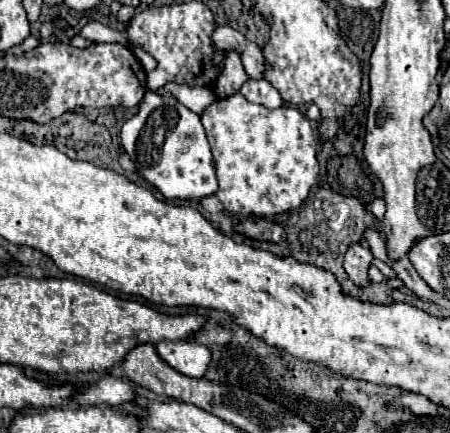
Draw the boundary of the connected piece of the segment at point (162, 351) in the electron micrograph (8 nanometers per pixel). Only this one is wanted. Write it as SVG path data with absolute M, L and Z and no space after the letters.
M179 340L179 342L159 342L157 354L163 362L167 362L173 370L189 376L189 378L201 378L209 366L211 352L207 346Z

